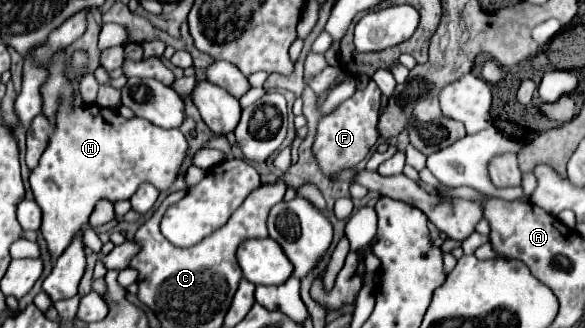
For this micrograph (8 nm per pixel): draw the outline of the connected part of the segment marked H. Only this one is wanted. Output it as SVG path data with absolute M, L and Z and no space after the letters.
M74 51L70 57L70 67L76 73L74 79L70 79L74 95L72 95L72 107L68 109L66 103L60 103L56 115L52 117L52 135L48 141L46 151L42 153L38 165L30 173L30 187L34 191L34 199L38 207L42 209L42 235L48 241L48 249L52 253L52 259L56 259L70 241L80 233L80 229L88 223L94 207L98 201L106 199L112 205L124 199L130 199L136 189L142 183L154 185L160 193L166 193L172 183L182 175L182 165L188 153L188 137L182 135L180 129L160 129L152 125L146 119L126 119L112 107L100 107L96 103L84 103L80 95L80 81L88 71L88 53L86 51Z

